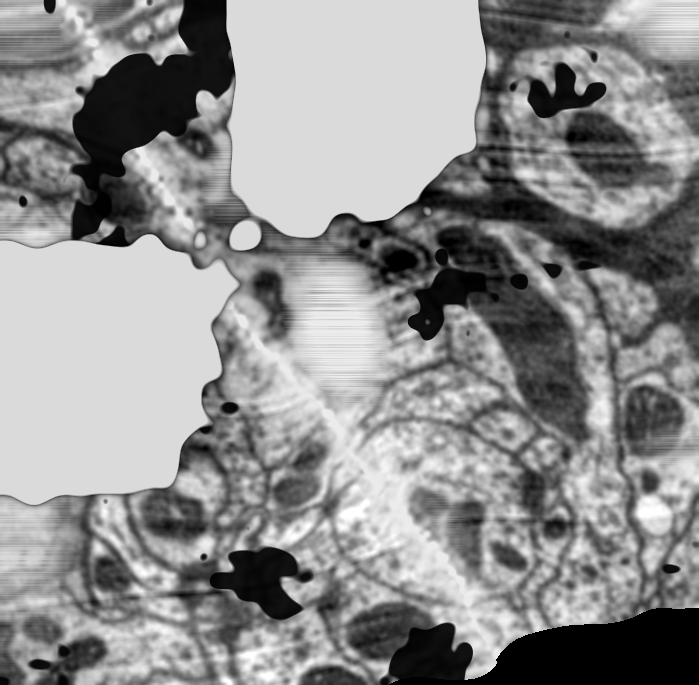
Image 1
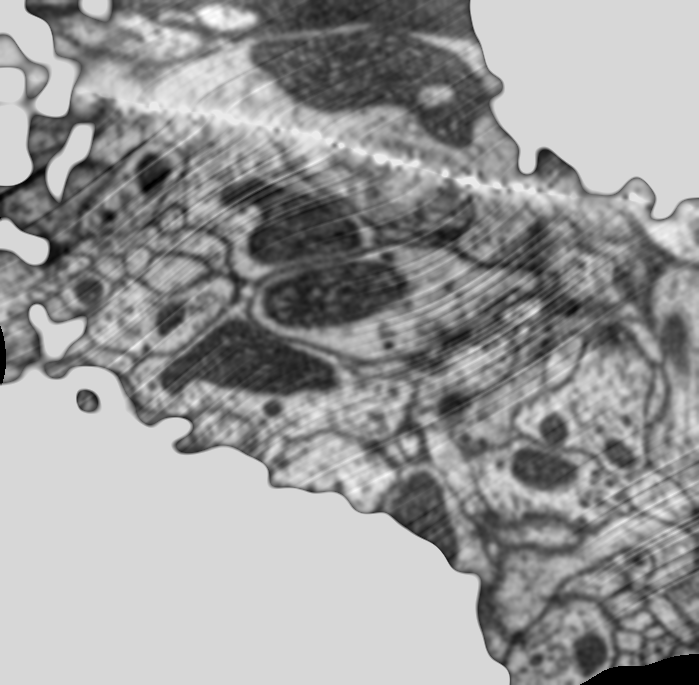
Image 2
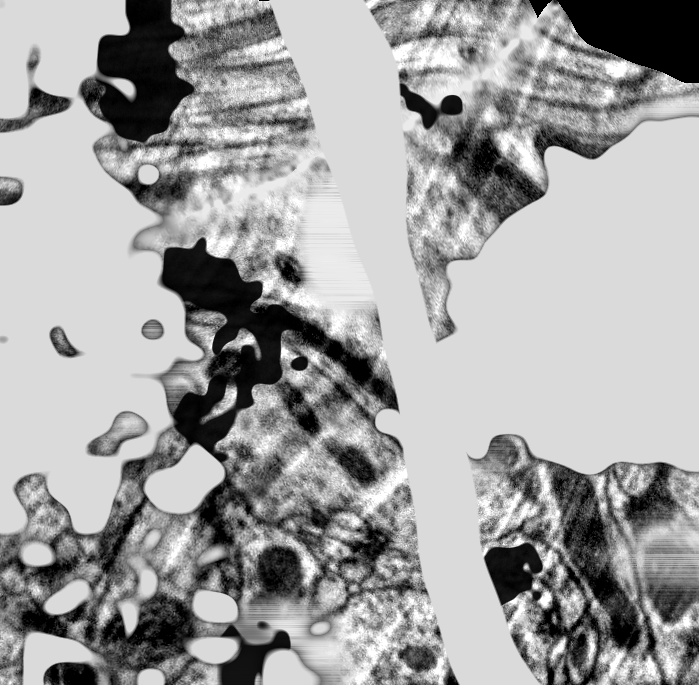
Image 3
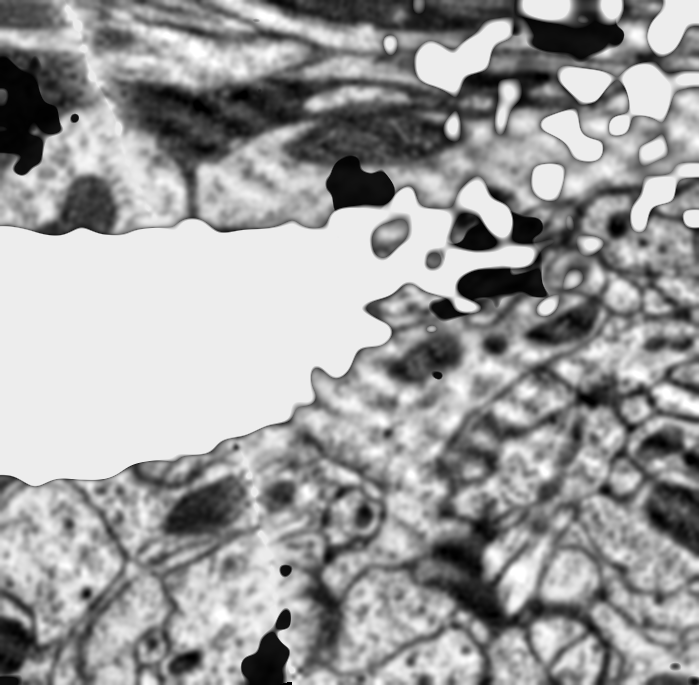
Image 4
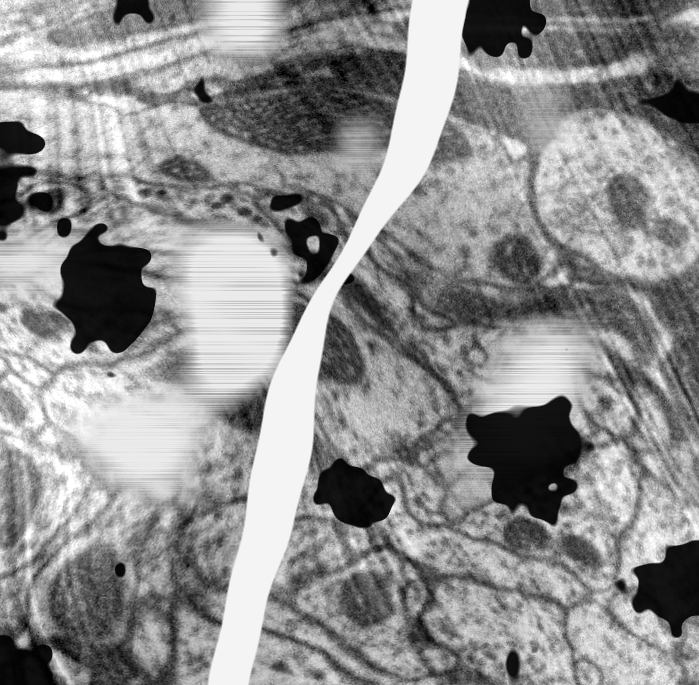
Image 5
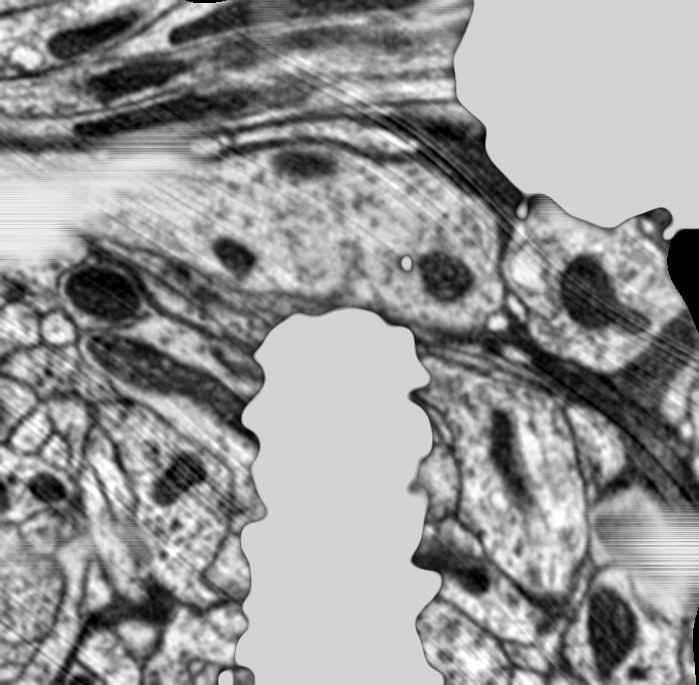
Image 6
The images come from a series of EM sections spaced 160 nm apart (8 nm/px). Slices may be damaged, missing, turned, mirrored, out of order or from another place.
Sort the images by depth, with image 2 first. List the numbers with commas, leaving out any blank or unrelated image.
2, 5, 4, 6, 1, 3

